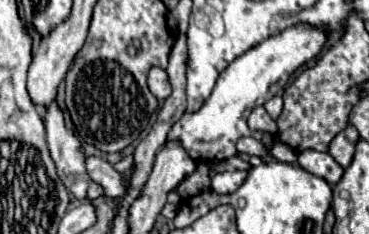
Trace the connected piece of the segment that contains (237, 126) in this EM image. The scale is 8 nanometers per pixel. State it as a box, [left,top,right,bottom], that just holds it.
[168,23,328,163]

